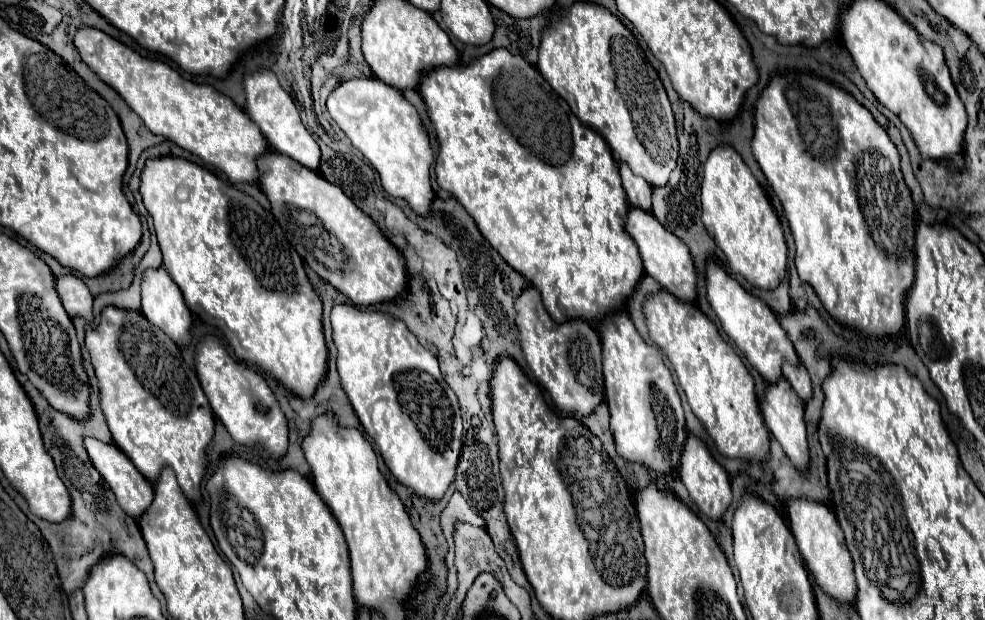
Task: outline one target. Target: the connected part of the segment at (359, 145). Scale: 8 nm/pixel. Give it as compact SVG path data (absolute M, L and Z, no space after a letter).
M373 77L341 81L327 99L327 111L351 139L353 147L359 149L377 169L383 189L391 197L405 199L415 213L427 215L433 201L433 189L429 181L433 151L429 137L421 127L417 109L401 95L401 91Z

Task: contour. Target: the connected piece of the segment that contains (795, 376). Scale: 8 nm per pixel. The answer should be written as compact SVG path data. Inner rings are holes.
M785 363L783 365L783 375L789 379L789 383L793 385L795 393L803 401L807 401L811 397L811 393L813 393L811 391L811 379L809 379L809 373L807 373L807 369L803 365L789 365L789 363Z

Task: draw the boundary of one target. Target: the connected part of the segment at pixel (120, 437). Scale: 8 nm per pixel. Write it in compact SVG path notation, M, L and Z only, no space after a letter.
M105 307L101 311L99 327L85 331L85 345L99 381L99 403L113 435L113 443L149 481L155 481L163 467L173 467L185 497L189 501L199 501L201 479L205 471L205 449L213 439L215 419L199 379L195 371L183 361L179 347L163 331L151 325L141 311L125 311L119 307Z

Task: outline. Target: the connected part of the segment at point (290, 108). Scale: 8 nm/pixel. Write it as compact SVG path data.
M259 69L253 71L249 75L243 77L243 89L245 89L245 99L247 99L247 115L259 125L263 137L267 139L267 143L281 155L287 155L291 159L295 159L297 163L301 163L307 169L317 169L319 167L319 159L321 159L321 151L317 141L307 133L307 129L301 123L301 115L299 109L295 107L293 99L283 91L283 87L279 85L275 73L271 69Z

